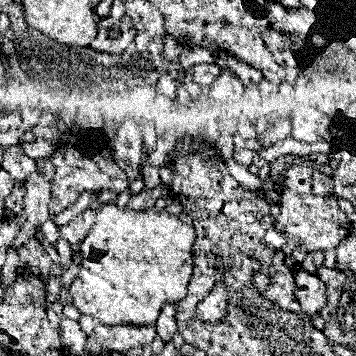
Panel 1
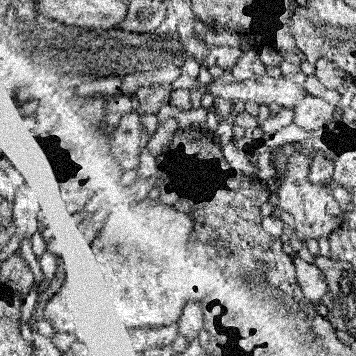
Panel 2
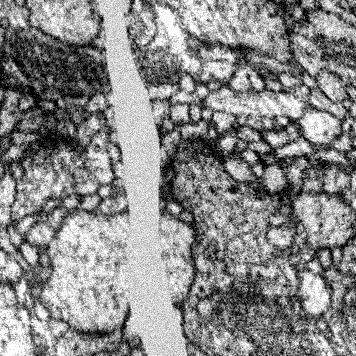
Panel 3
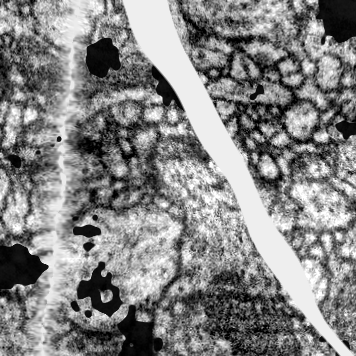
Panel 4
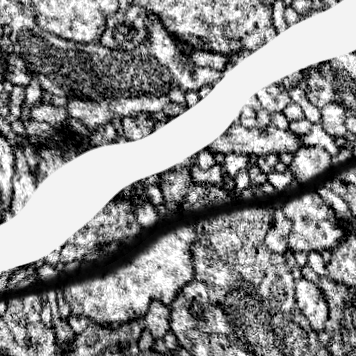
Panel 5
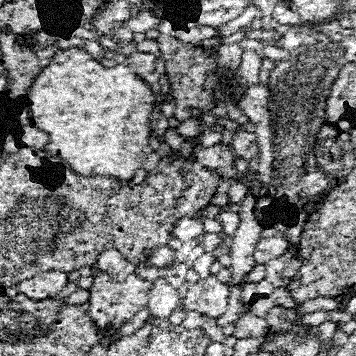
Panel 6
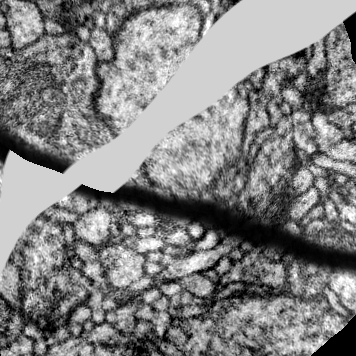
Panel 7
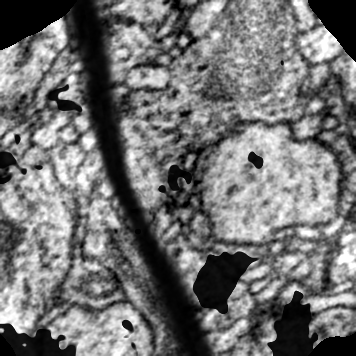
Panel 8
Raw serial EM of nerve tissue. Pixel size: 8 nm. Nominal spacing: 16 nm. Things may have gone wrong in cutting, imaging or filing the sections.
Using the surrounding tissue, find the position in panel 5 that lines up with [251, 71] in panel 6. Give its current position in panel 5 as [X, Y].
[54, 113]

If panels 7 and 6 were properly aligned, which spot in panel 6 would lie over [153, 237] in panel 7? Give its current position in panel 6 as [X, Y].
[198, 258]

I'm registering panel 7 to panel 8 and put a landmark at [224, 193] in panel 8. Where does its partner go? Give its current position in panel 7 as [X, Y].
[195, 152]

